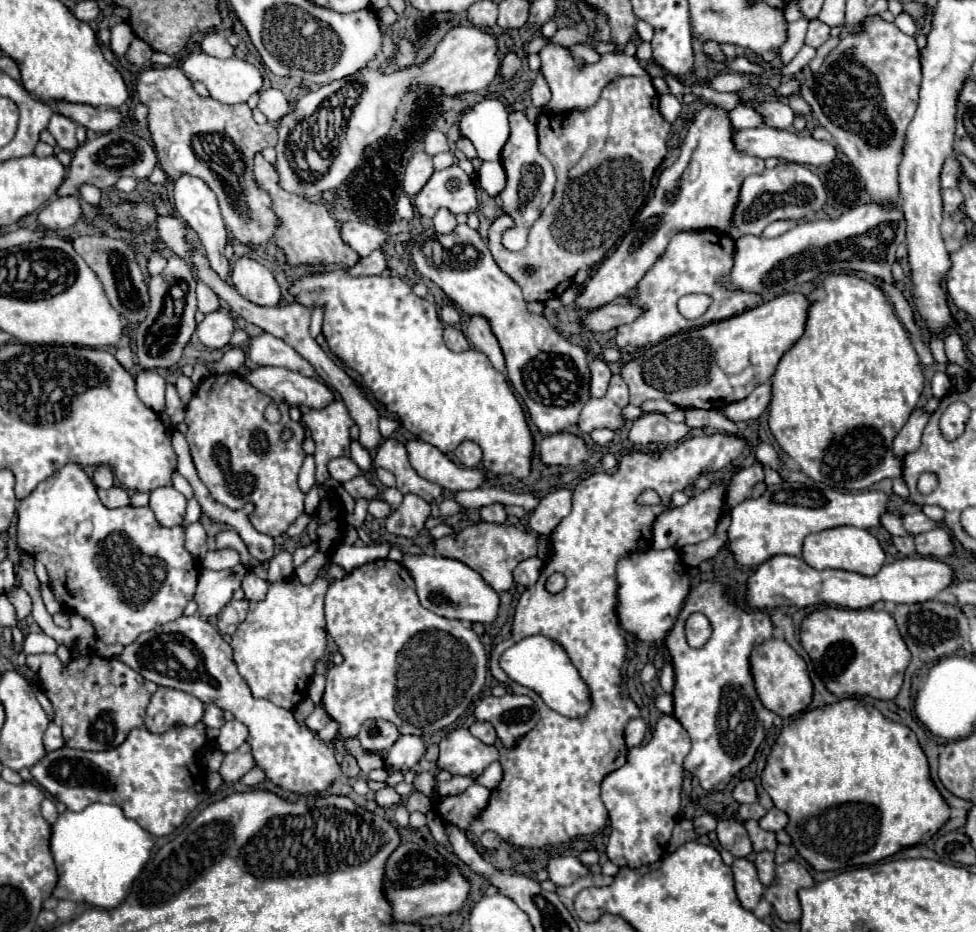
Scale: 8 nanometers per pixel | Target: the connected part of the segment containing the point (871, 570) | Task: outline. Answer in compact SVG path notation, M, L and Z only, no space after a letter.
M837 526L823 532L815 532L803 540L803 560L815 568L837 568L837 570L849 570L863 576L873 576L879 572L879 568L885 562L885 552L879 544L879 540L869 534L869 530L855 528L855 526Z

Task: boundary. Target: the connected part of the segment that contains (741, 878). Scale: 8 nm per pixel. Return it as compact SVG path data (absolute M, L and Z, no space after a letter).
M737 858L731 868L733 868L735 890L737 890L737 898L739 898L741 906L745 910L753 910L757 906L757 902L761 900L763 890L765 890L765 886L757 878L755 864L747 858Z

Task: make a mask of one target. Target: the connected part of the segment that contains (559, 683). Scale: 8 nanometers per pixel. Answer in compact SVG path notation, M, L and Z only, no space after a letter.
M529 636L517 642L515 646L511 646L509 650L505 650L501 656L501 668L513 682L535 690L551 710L563 716L569 716L569 718L585 716L591 706L589 688L579 678L579 672L571 664L569 656L557 642L545 636Z

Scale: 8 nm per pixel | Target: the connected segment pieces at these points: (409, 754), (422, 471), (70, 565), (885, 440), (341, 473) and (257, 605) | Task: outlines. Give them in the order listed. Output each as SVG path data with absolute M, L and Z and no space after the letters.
M399 736L399 740L385 754L385 764L393 772L407 772L417 766L419 758L425 754L425 740L421 736Z
M409 440L407 452L409 452L411 466L417 470L417 474L429 482L443 486L445 490L451 490L451 492L475 490L485 482L485 474L481 470L457 466L427 442Z
M77 464L63 466L57 474L41 482L31 496L19 500L17 518L17 542L29 556L45 564L55 600L65 610L91 622L97 640L105 644L127 646L139 634L177 620L187 602L193 600L199 562L185 550L185 530L181 526L163 528L149 506L105 508L95 492L95 484Z
M827 274L821 282L819 288L823 290L823 298L821 300L811 300L809 308L807 308L807 322L805 322L805 332L803 336L781 356L775 374L771 378L771 404L769 404L769 428L771 434L775 436L777 444L781 446L783 452L787 452L799 466L801 470L813 478L815 482L825 482L827 486L835 488L835 490L865 490L871 484L883 480L883 478L899 478L901 470L903 470L903 462L893 454L891 446L893 446L893 438L897 436L897 432L903 428L903 424L907 422L909 414L915 410L919 396L923 392L923 372L921 372L921 364L919 358L915 354L915 348L907 336L905 326L899 322L899 318L895 316L895 310L891 306L891 302L887 300L887 296L883 294L883 290L879 286L875 286L873 282L867 282L859 276L853 274Z
M333 458L329 460L327 470L337 482L347 482L353 476L357 476L357 466L351 462L351 458Z
M289 578L271 584L265 600L249 604L247 618L235 630L231 648L239 674L247 680L255 698L265 698L287 710L293 710L303 700L301 696L313 676L315 662L323 656L327 646L323 616L327 586L325 578L317 578L311 586Z

